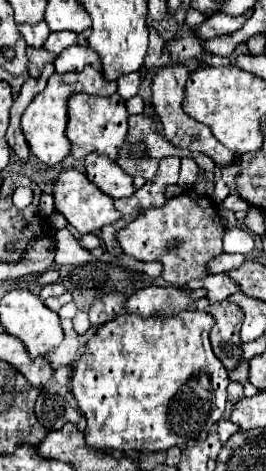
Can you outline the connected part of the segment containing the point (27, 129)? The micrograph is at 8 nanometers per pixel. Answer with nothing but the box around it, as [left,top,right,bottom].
[21,67,117,165]

